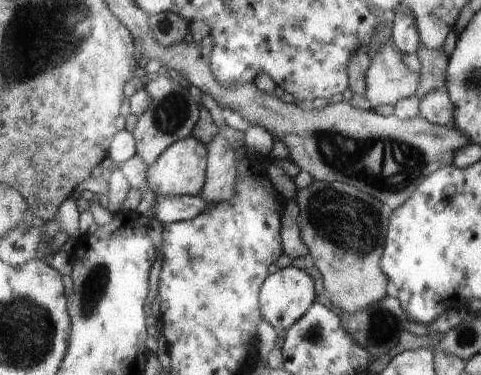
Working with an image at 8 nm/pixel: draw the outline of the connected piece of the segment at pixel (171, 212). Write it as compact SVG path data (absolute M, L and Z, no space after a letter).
M158 195L154 204L155 219L163 225L190 221L202 215L210 204L201 195Z

